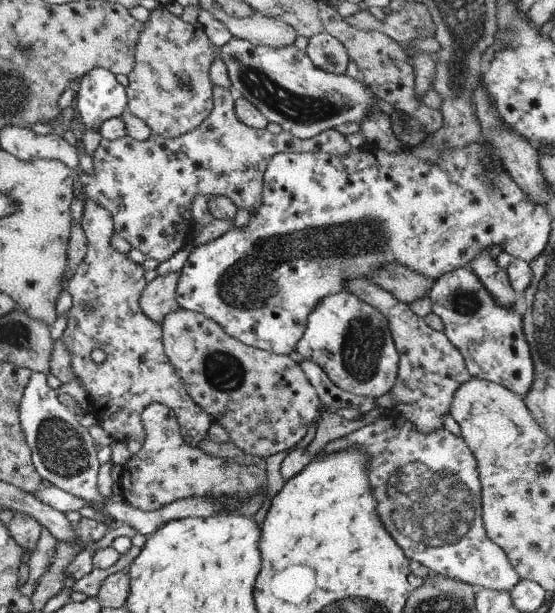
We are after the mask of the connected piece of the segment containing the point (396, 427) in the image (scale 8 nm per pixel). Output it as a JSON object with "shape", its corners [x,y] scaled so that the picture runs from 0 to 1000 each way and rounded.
{"shape":[[[697,667],[676,688],[665,688],[596,718],[566,747],[589,744],[611,734],[643,731],[661,741],[661,786],[668,809],[676,812],[676,835],[683,852],[723,894],[735,912],[748,914],[771,927],[773,933],[841,949],[849,958],[915,966],[935,949],[921,918],[899,891],[877,878],[867,842],[867,793],[856,746],[831,711],[822,711],[800,697],[784,705],[751,705],[719,672]]]}

